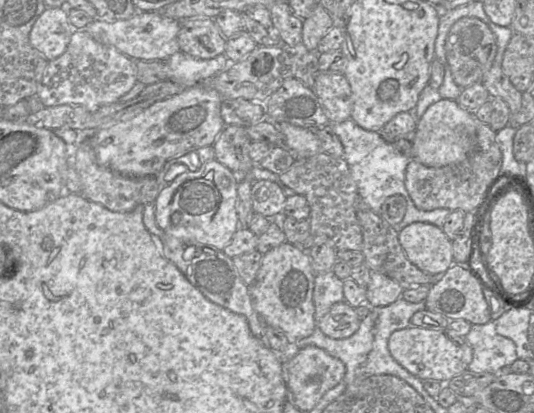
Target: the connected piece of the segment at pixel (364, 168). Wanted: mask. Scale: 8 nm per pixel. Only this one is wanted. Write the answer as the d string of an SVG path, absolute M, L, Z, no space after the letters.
M351 119L331 125L333 132L343 145L343 159L348 164L351 176L356 183L358 195L373 212L380 216L381 207L388 197L402 195L406 200L406 213L399 224L392 226L398 233L404 227L414 222L430 223L442 228L451 210L446 208L430 211L418 209L406 189L406 169L410 159L413 158L401 154L394 144L386 142L378 132L364 130Z

